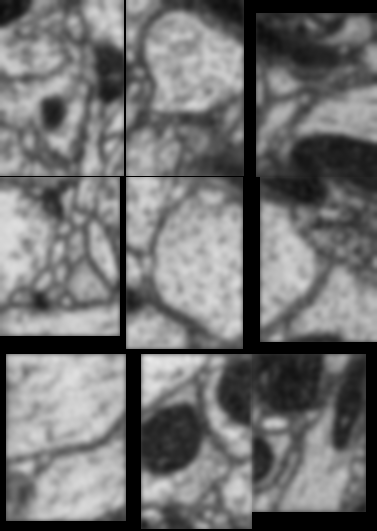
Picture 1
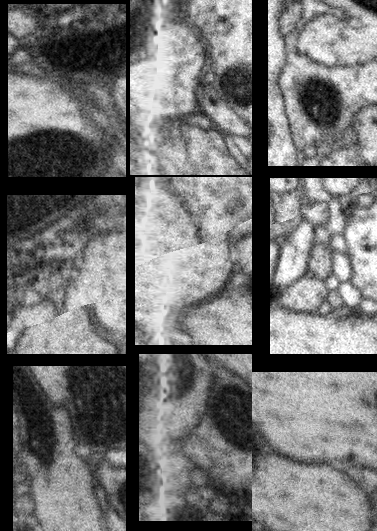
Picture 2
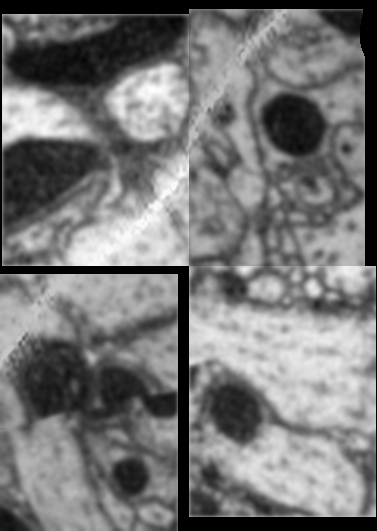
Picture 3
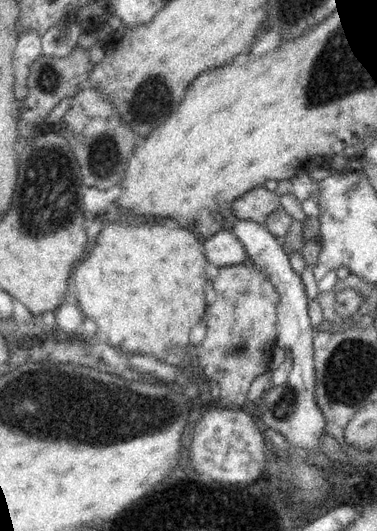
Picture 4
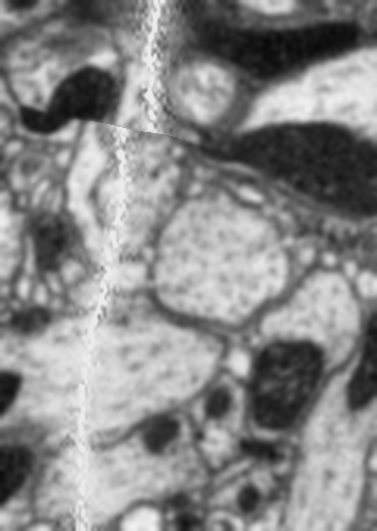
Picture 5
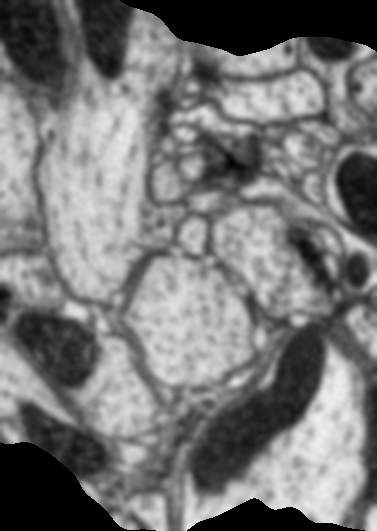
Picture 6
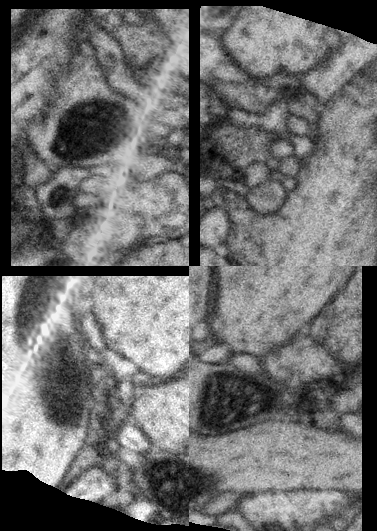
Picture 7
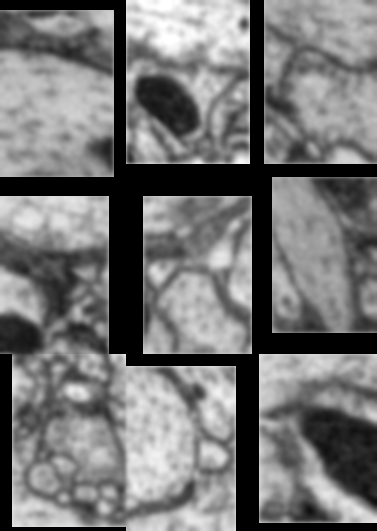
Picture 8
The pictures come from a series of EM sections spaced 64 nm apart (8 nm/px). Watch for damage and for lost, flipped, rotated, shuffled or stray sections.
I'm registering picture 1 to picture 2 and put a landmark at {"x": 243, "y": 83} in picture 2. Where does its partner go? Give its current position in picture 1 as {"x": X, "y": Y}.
{"x": 111, "y": 80}

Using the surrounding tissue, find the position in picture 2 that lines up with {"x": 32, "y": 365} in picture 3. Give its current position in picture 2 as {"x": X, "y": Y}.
{"x": 83, "y": 383}

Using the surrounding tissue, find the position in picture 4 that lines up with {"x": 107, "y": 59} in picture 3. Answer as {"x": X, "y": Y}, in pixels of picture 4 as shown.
{"x": 197, "y": 502}

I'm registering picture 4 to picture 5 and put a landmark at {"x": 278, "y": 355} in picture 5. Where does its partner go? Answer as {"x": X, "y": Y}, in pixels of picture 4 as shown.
{"x": 60, "y": 220}

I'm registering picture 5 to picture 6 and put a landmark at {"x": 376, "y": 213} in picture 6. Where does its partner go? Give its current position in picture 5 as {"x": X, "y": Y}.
{"x": 99, "y": 90}

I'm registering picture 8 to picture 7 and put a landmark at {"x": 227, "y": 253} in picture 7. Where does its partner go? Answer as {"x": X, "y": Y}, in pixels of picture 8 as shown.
{"x": 198, "y": 480}

